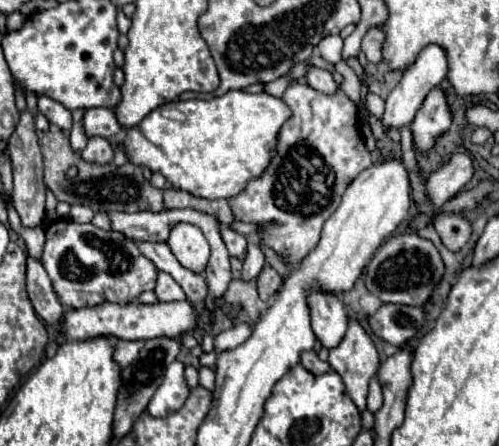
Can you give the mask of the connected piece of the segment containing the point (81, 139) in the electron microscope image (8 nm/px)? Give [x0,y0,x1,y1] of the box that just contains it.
[69,109,88,152]

